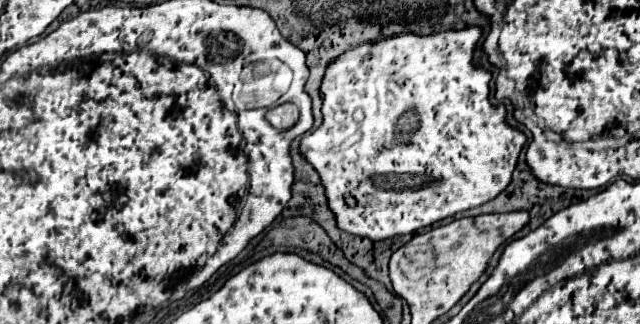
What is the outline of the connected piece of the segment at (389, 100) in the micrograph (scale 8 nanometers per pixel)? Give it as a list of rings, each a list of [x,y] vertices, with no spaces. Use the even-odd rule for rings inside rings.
[[[467,25],[463,29],[433,31],[431,35],[417,35],[413,31],[401,31],[401,33],[393,33],[389,37],[379,35],[379,39],[375,43],[359,43],[359,45],[347,49],[345,53],[341,53],[335,61],[331,61],[327,65],[327,71],[321,81],[323,123],[317,131],[303,135],[303,139],[299,143],[299,153],[319,173],[321,183],[325,187],[327,205],[333,211],[333,215],[337,219],[337,227],[341,231],[351,233],[351,235],[359,235],[359,237],[367,237],[371,241],[391,239],[395,235],[405,235],[405,233],[413,233],[417,229],[429,227],[441,219],[453,217],[455,213],[469,211],[473,207],[481,207],[483,203],[493,201],[499,193],[503,193],[509,187],[511,175],[517,167],[517,159],[519,159],[523,145],[527,143],[527,137],[505,121],[505,117],[507,117],[505,105],[491,105],[491,101],[489,101],[491,73],[485,75],[485,69],[475,67],[475,63],[473,63],[473,53],[475,53],[477,41],[481,39],[481,33],[483,33],[481,27]],[[405,111],[415,111],[419,115],[419,125],[405,125],[405,119],[401,119],[401,115]]]

